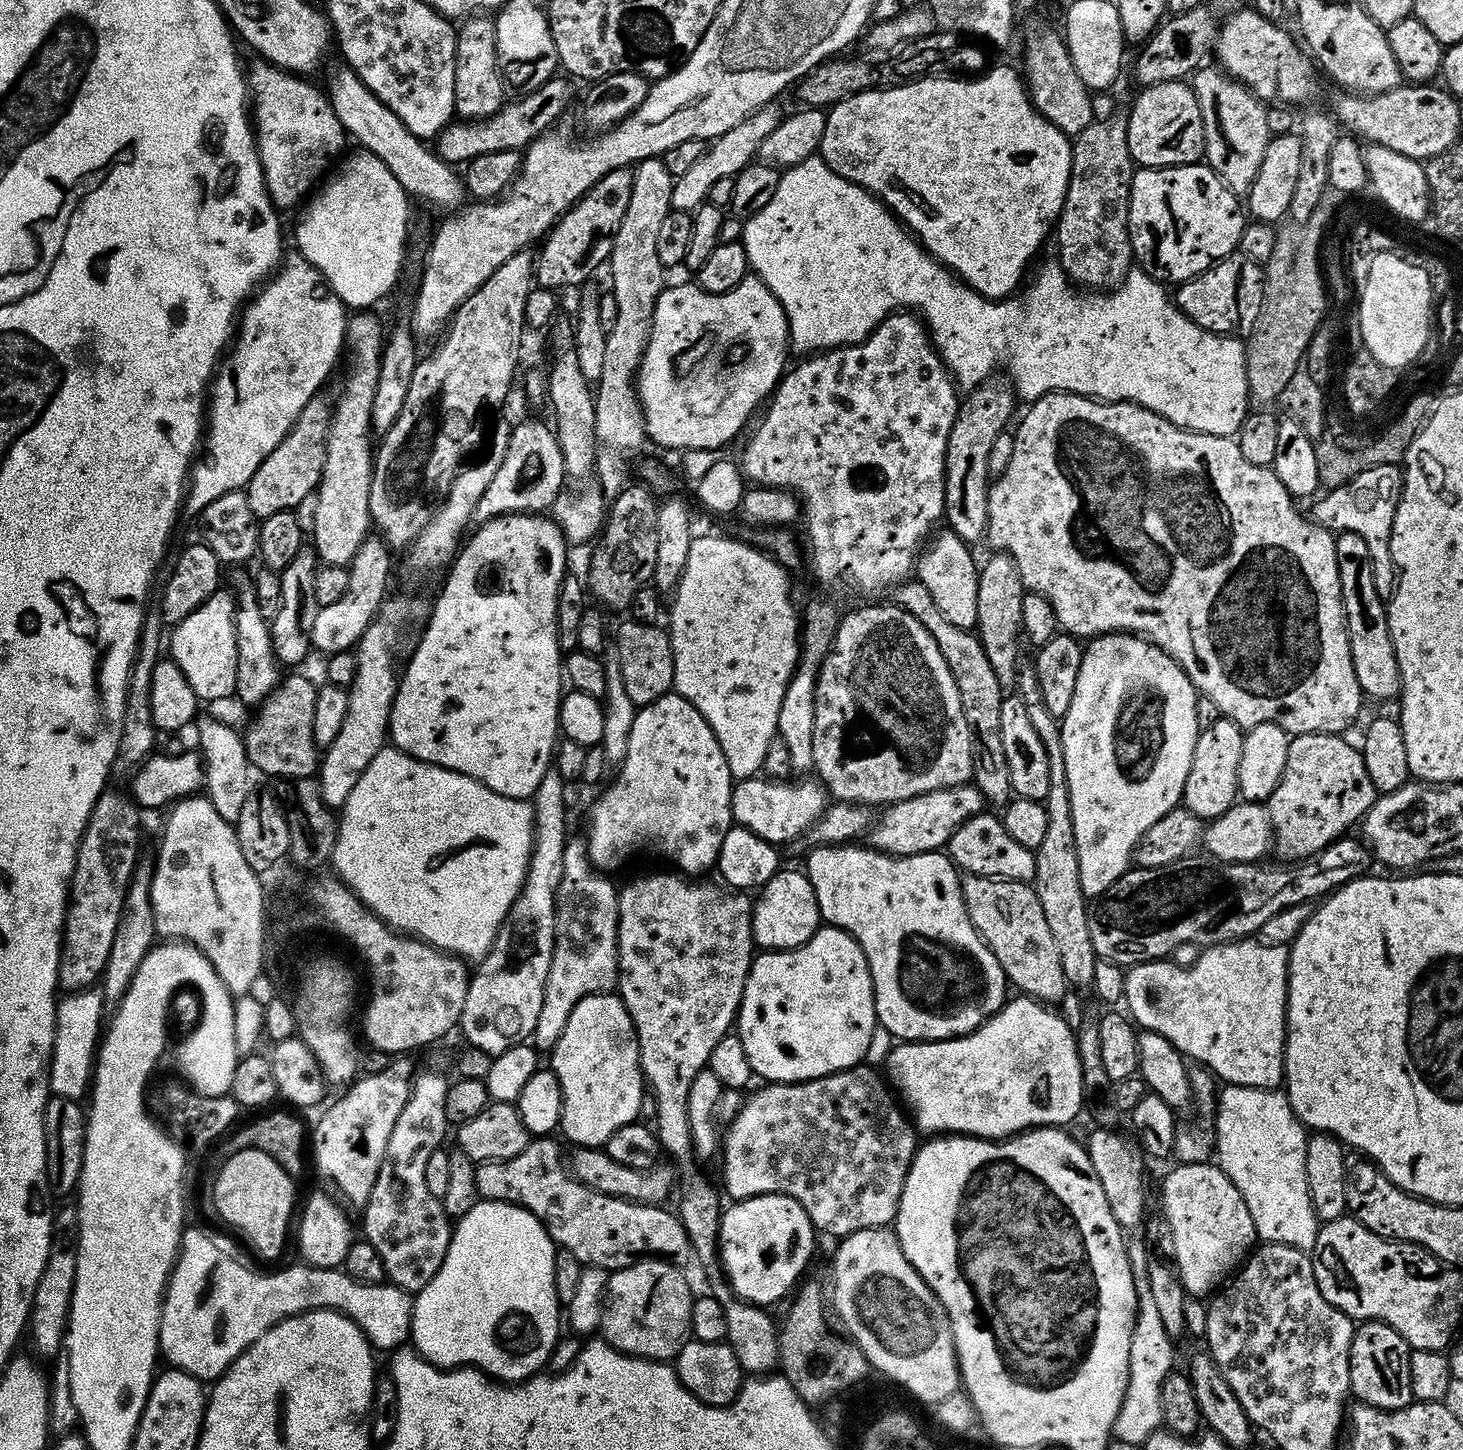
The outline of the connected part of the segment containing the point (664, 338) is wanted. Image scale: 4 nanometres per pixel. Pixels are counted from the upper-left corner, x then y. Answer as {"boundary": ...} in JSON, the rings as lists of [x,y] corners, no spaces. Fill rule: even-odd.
{"boundary":[[[749,274],[744,277],[742,282],[738,282],[738,286],[734,286],[734,290],[723,292],[722,294],[710,294],[706,290],[702,290],[700,285],[695,282],[676,284],[673,288],[672,285],[665,287],[656,303],[648,341],[640,359],[640,369],[636,372],[636,394],[640,398],[640,410],[644,414],[644,431],[647,439],[651,443],[653,440],[654,443],[661,444],[664,448],[680,448],[679,450],[711,448],[713,450],[720,450],[723,444],[730,443],[747,426],[748,419],[756,412],[756,407],[760,403],[763,405],[771,397],[772,393],[775,392],[776,386],[780,382],[780,377],[786,371],[784,355],[787,352],[790,352],[788,319],[778,302],[778,298],[774,298],[772,291],[760,281],[759,276]]]}

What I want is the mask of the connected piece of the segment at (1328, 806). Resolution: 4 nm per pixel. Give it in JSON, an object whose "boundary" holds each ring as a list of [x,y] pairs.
{"boundary":[[[1330,732],[1293,735],[1286,750],[1286,770],[1266,801],[1272,823],[1274,852],[1284,862],[1299,862],[1318,854],[1363,821],[1377,798],[1359,747]]]}

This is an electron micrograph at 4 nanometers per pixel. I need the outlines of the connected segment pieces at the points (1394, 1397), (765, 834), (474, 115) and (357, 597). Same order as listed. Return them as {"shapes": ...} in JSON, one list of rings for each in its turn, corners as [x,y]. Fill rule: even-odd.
{"shapes":[[[[1366,1320],[1355,1325],[1350,1346],[1351,1395],[1359,1403],[1373,1404],[1385,1412],[1393,1412],[1413,1403],[1410,1386],[1410,1358],[1413,1349],[1390,1326],[1381,1320]]],[[[767,778],[736,780],[732,785],[732,818],[739,827],[750,830],[773,846],[796,840],[824,813],[830,797],[823,784],[812,778],[800,778],[797,784]]],[[[473,14],[456,28],[454,50],[454,106],[456,116],[466,120],[481,120],[494,114],[506,103],[506,85],[498,66],[496,21],[488,14]]],[[[379,535],[365,536],[362,546],[358,546],[358,554],[354,554],[351,564],[347,565],[350,582],[346,582],[346,594],[342,594],[338,602],[320,608],[318,618],[314,618],[312,646],[317,653],[320,651],[324,652],[323,654],[331,654],[355,649],[366,626],[370,626],[370,622],[376,617],[389,595],[388,579],[392,576],[391,555],[393,556],[393,553],[388,543]]]]}

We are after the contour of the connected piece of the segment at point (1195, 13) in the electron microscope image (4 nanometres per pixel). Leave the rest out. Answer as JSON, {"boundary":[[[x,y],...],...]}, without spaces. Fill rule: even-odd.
{"boundary":[[[1207,6],[1191,8],[1189,12],[1172,14],[1160,27],[1143,41],[1140,53],[1136,56],[1137,85],[1161,84],[1191,77],[1209,59],[1216,43],[1218,16]]]}

